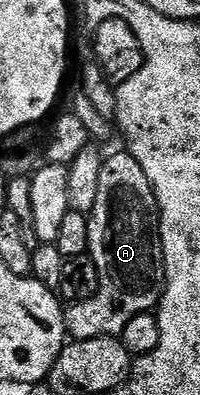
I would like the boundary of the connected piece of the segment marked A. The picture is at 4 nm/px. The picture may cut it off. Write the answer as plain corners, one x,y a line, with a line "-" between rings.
128,151
114,153
102,162
99,191
96,205
88,214
90,230
88,239
90,248
88,256
96,263
96,271
100,271
100,287
92,299
73,302
65,310
66,331
75,341
84,339
100,339
101,337
118,337
128,327
136,315
157,310
162,300
162,291
166,287
166,268
164,267
164,251
162,250
162,220
158,214
158,200
154,194
154,185
148,183
148,175
144,175
144,167

